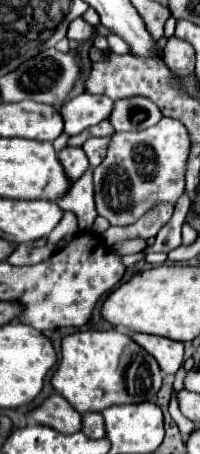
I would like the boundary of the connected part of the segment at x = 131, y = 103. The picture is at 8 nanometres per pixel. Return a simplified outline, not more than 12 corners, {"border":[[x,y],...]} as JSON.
{"border":[[147,97],[119,99],[109,123],[115,131],[141,131],[163,113]]}

